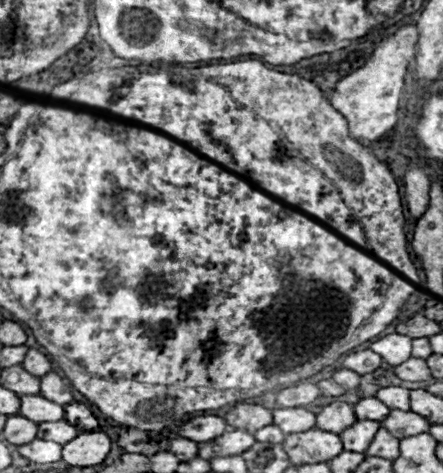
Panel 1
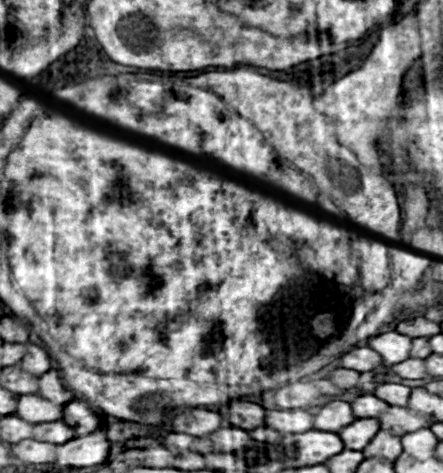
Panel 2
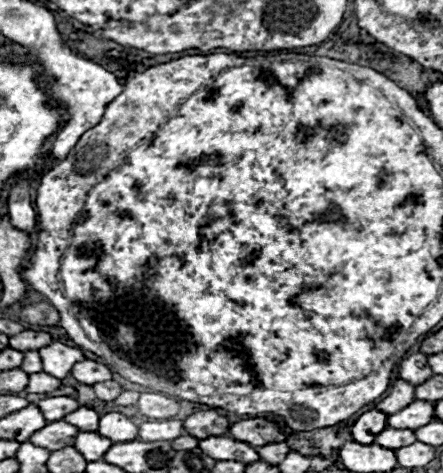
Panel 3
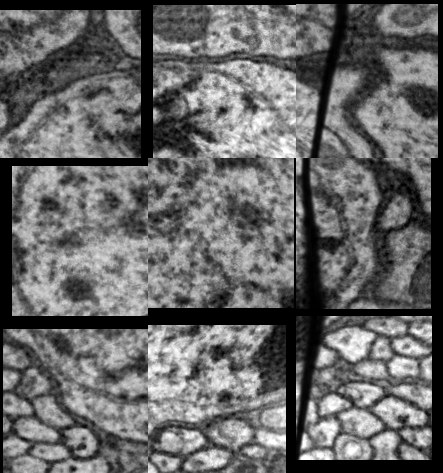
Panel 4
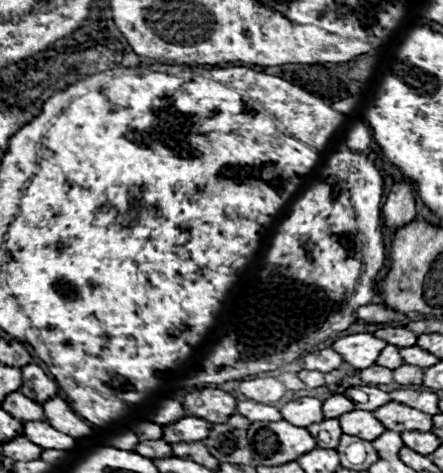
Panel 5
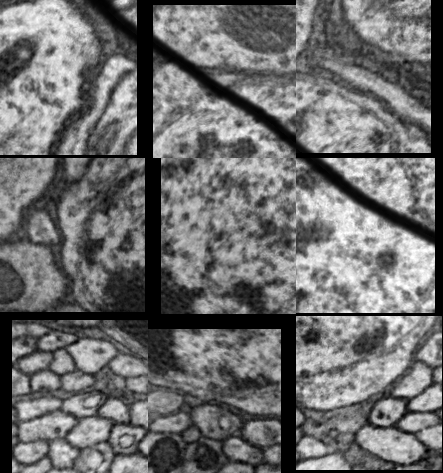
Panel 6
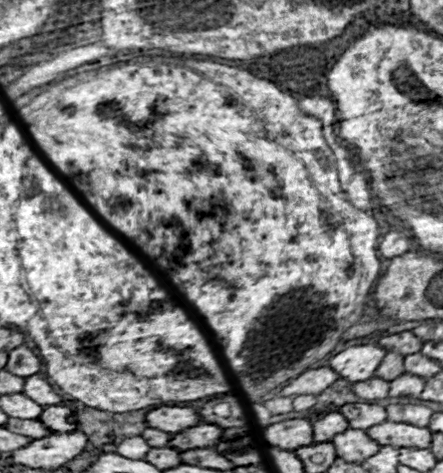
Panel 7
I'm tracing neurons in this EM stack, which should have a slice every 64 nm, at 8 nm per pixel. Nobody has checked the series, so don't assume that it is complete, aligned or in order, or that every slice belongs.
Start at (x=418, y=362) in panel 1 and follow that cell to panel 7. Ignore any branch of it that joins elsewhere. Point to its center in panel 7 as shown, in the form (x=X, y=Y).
(x=372, y=389)

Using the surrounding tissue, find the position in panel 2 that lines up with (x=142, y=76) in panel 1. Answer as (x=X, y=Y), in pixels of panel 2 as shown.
(x=138, y=83)

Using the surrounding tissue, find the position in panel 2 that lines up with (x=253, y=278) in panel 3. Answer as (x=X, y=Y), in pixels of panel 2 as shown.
(x=198, y=259)

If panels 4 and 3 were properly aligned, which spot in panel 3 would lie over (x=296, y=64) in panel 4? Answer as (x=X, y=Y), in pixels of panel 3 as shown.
(x=153, y=58)

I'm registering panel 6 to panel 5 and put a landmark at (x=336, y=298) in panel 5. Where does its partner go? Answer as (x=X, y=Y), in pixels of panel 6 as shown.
(x=95, y=296)

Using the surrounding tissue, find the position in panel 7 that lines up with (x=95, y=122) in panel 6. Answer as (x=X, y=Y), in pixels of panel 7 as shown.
(x=335, y=146)

